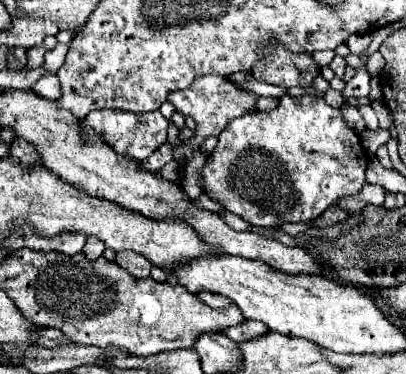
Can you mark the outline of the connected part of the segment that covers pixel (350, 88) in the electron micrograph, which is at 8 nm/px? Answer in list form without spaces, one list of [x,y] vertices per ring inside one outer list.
[[[361,57],[361,61],[363,61],[363,65],[357,69],[357,75],[347,83],[347,87],[343,91],[345,99],[349,99],[349,97],[367,97],[369,95],[369,79],[371,79],[371,75],[365,69],[367,57]]]

